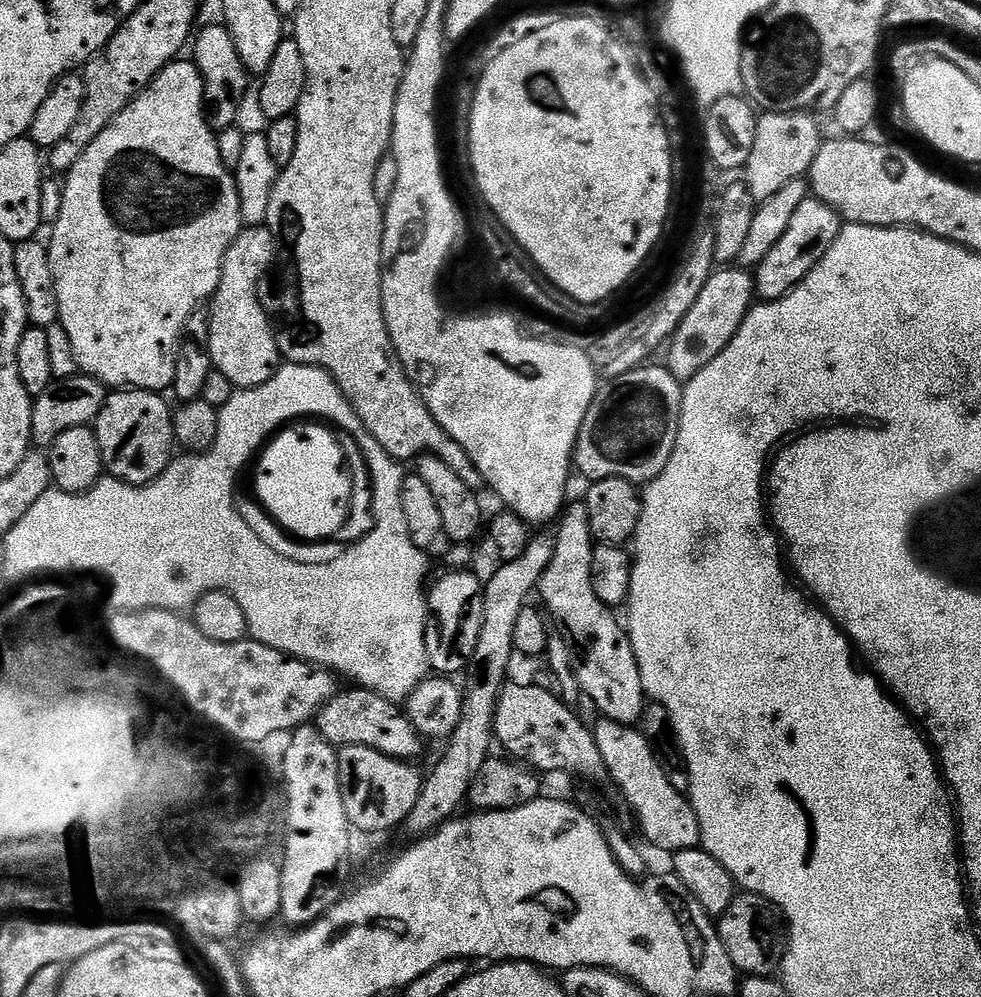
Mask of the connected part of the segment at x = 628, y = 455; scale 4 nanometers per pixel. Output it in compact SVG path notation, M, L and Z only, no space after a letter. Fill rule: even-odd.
M649 362L642 368L635 368L615 377L605 388L603 385L597 391L590 410L586 410L582 430L576 439L575 471L580 471L588 482L622 478L637 486L648 485L654 478L658 478L658 474L662 474L662 470L666 470L666 462L670 462L670 454L674 454L683 401L684 390L681 381L676 380L666 366L660 365L659 368L656 362Z

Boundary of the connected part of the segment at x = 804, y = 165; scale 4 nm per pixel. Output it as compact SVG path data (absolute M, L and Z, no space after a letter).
M764 112L757 119L754 150L750 150L748 163L742 169L743 183L747 184L756 201L778 194L782 186L811 173L812 163L822 143L820 124L814 117L807 112Z

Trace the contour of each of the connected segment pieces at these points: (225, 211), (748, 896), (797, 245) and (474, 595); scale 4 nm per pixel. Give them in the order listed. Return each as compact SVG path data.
M177 58L162 69L162 71L154 77L151 84L149 84L144 91L139 92L139 94L128 103L126 110L122 110L122 114L118 114L118 118L114 118L114 122L110 122L110 126L106 126L106 130L102 130L102 134L98 134L98 138L94 138L94 142L90 142L90 146L86 146L82 158L78 158L78 162L74 162L74 166L66 173L66 179L63 181L64 193L62 194L62 210L58 214L56 223L51 225L50 232L52 232L52 240L49 239L47 241L48 253L50 254L50 270L54 270L54 286L56 287L56 293L58 294L58 310L60 311L58 323L64 327L67 336L70 337L70 346L74 346L74 358L76 359L77 369L79 369L83 375L91 376L93 380L100 381L101 384L112 390L143 390L146 392L163 393L165 390L171 389L172 383L174 382L176 351L180 349L180 338L184 334L186 322L190 318L190 314L194 314L196 309L201 307L205 301L215 296L216 291L218 290L218 282L222 278L222 266L224 265L224 259L228 253L228 247L236 241L238 234L242 231L242 206L239 204L236 178L233 169L227 168L222 162L222 154L218 154L216 133L212 131L212 128L204 117L204 83L202 82L202 74L198 70L198 66L191 59L184 59L185 58Z
M741 891L734 902L730 902L726 914L718 918L718 931L722 946L726 946L726 954L730 954L730 962L734 962L737 973L745 977L779 973L786 947L786 936L782 928L780 932L779 923L781 921L778 919L777 909L772 907L769 900L755 896L753 892Z
M808 195L806 202L798 206L797 212L792 215L790 227L786 229L786 234L782 234L782 239L762 258L760 265L754 270L756 282L756 295L761 301L780 300L783 296L788 296L800 283L822 262L826 250L834 246L842 227L840 215L826 202L822 202L813 195Z
M448 570L436 585L429 587L426 592L426 603L429 617L424 629L428 666L433 673L445 678L455 677L455 672L463 673L468 667L474 654L474 646L478 646L478 634L482 634L482 610L484 609L485 581L479 580L472 570Z

